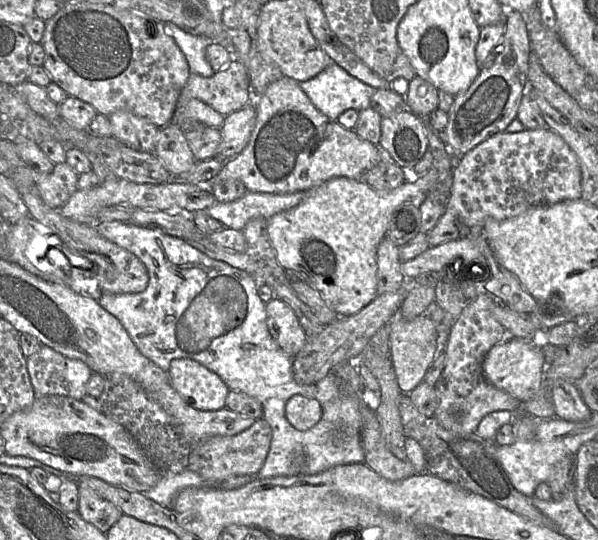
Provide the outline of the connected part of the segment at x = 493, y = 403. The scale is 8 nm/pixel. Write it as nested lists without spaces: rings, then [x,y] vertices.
[[[481,292],[457,317],[445,346],[444,367],[435,384],[439,404],[434,413],[434,417],[444,428],[457,434],[475,432],[480,421],[491,412],[500,410],[515,412],[520,408],[520,401],[506,391],[495,387],[483,374],[482,365],[484,357],[494,345],[507,337],[506,330],[492,314],[495,301],[496,299],[492,295]]]

